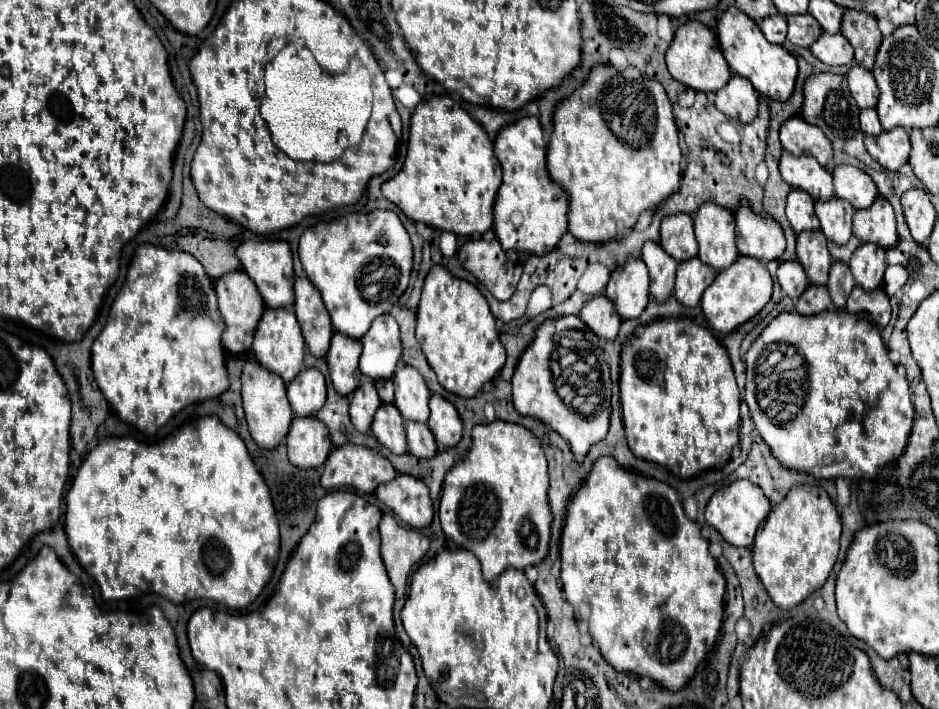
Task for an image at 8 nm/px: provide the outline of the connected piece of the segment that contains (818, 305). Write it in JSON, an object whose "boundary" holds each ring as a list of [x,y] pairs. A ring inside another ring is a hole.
{"boundary":[[[809,285],[797,299],[795,309],[801,315],[811,315],[811,313],[819,313],[831,307],[831,297],[827,295],[827,287],[819,287],[819,285]]]}

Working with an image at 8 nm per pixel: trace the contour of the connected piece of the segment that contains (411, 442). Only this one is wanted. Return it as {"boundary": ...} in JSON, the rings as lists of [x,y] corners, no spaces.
{"boundary":[[[405,421],[405,433],[407,433],[407,447],[409,453],[415,457],[429,459],[437,451],[435,437],[431,435],[431,429],[423,421]]]}

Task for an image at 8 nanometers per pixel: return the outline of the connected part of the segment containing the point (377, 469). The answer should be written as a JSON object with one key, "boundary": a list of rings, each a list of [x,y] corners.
{"boundary":[[[347,443],[343,447],[335,447],[331,455],[327,457],[327,463],[323,465],[321,473],[321,487],[327,491],[339,491],[339,489],[351,489],[357,493],[373,493],[375,487],[389,483],[395,479],[395,469],[391,467],[389,459],[383,457],[377,451],[371,451],[367,447],[359,447],[353,443]]]}

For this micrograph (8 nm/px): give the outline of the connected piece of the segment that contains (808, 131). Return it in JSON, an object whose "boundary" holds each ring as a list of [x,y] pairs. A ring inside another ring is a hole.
{"boundary":[[[791,117],[781,127],[781,143],[783,149],[795,155],[809,155],[815,157],[819,165],[825,163],[833,155],[831,141],[823,135],[823,131],[811,123],[805,123],[803,117]]]}

